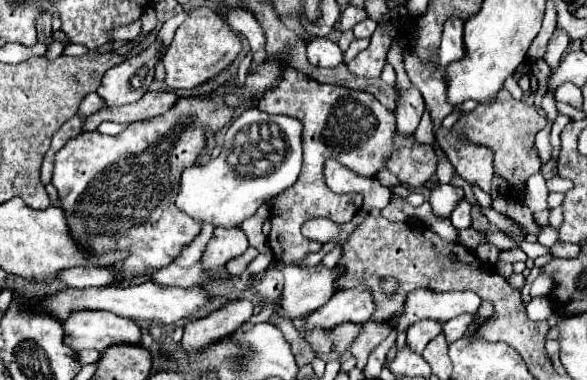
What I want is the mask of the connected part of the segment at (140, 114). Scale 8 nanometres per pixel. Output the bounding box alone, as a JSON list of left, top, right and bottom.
[85,91,177,131]

